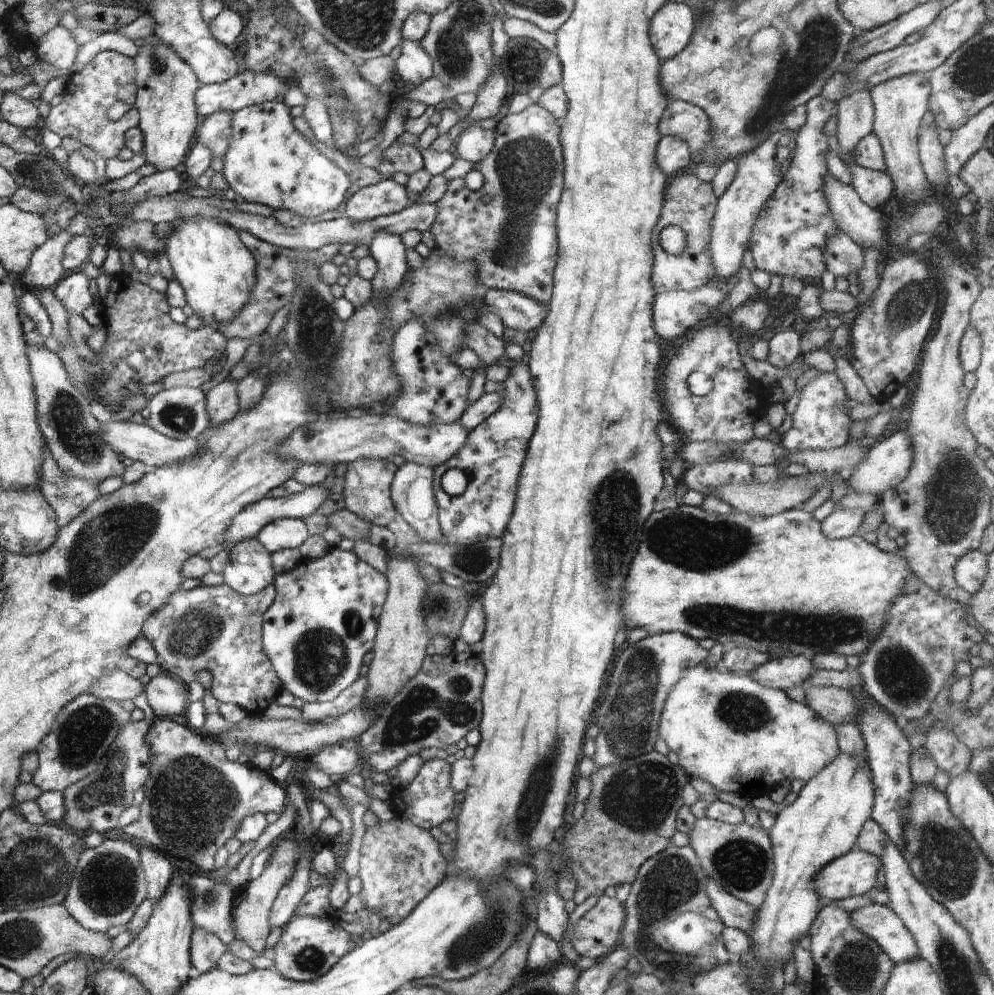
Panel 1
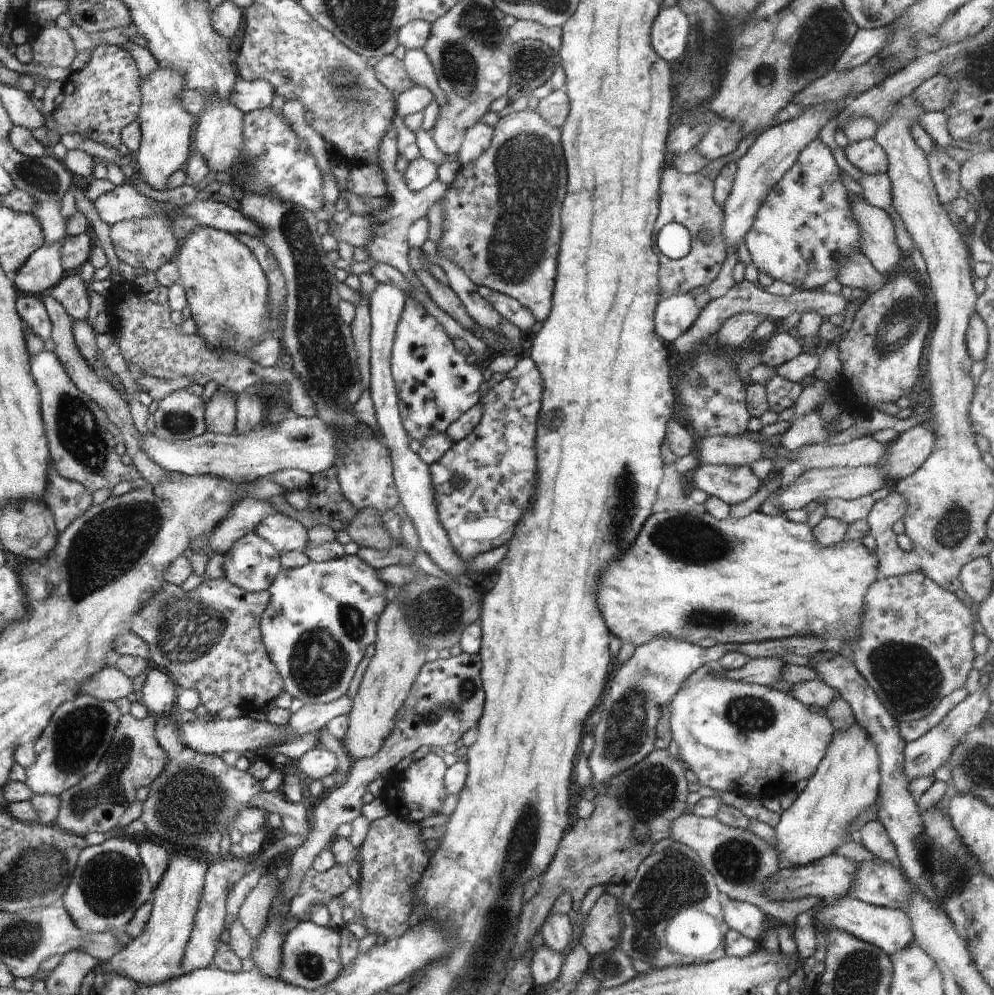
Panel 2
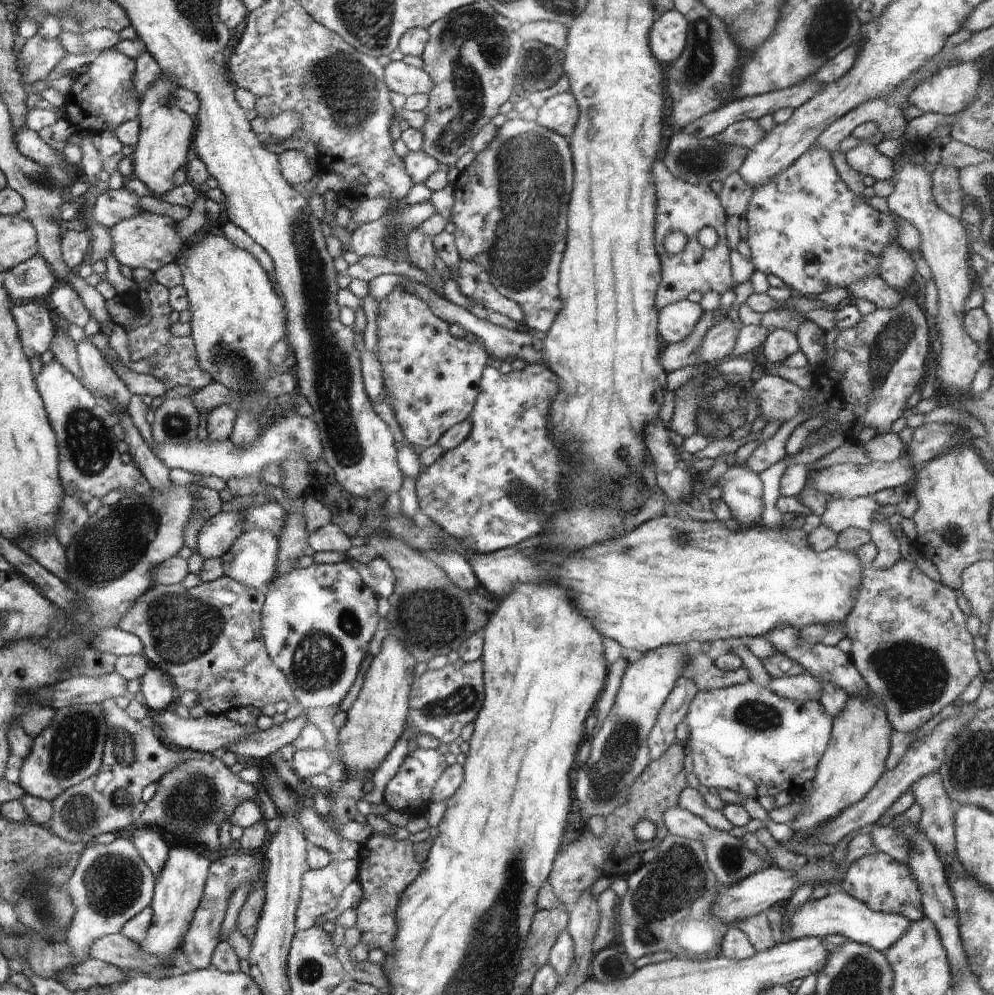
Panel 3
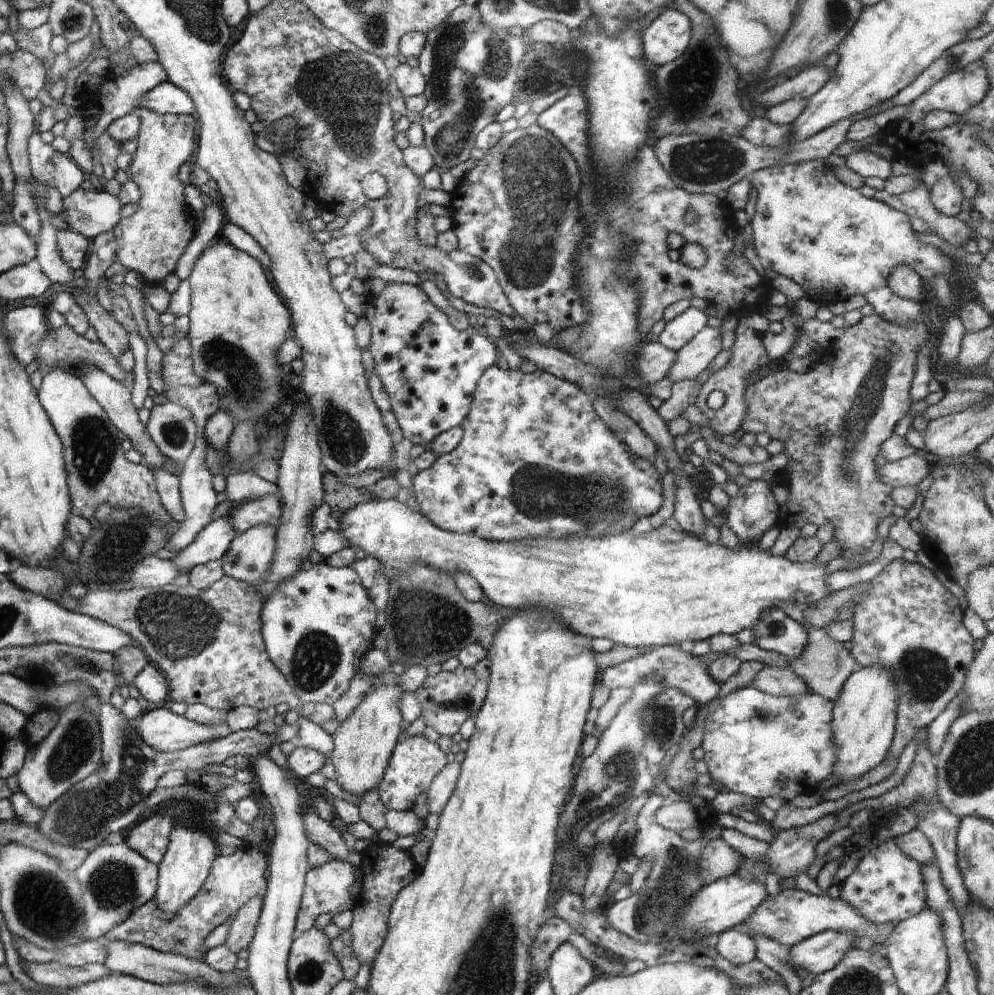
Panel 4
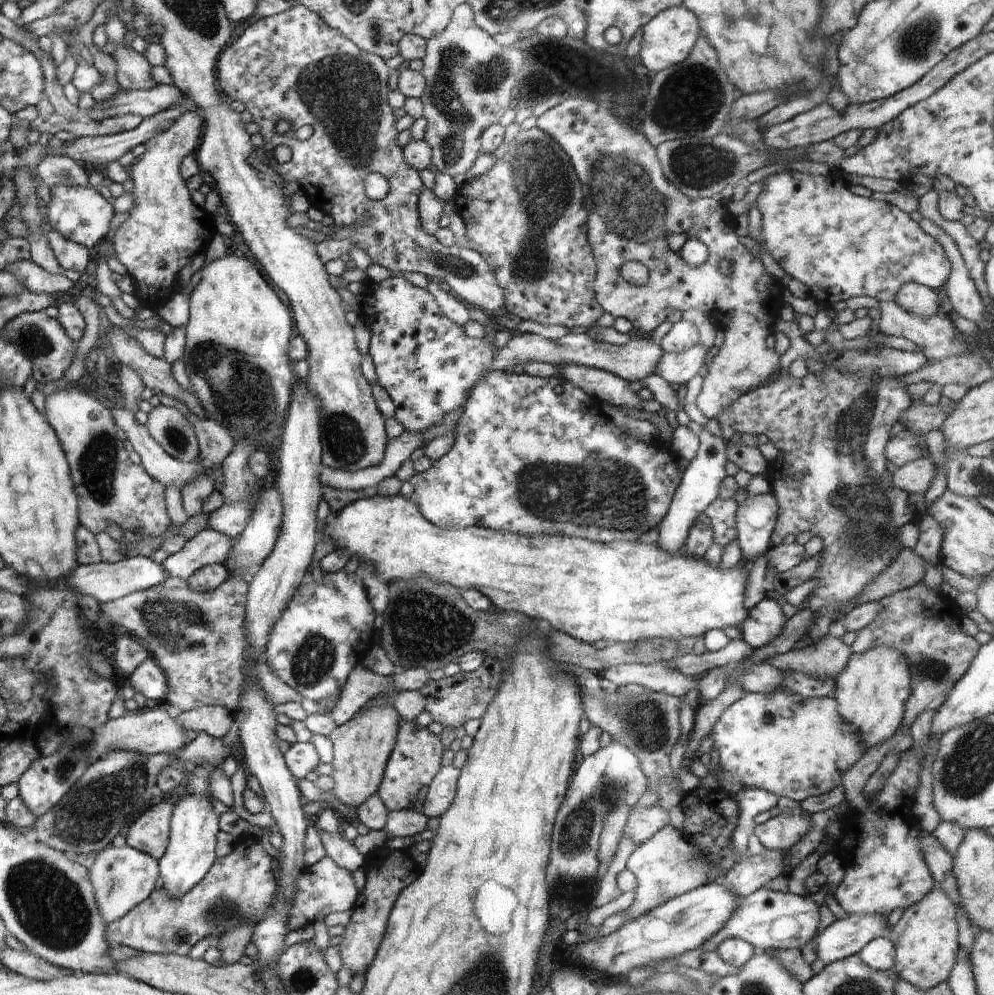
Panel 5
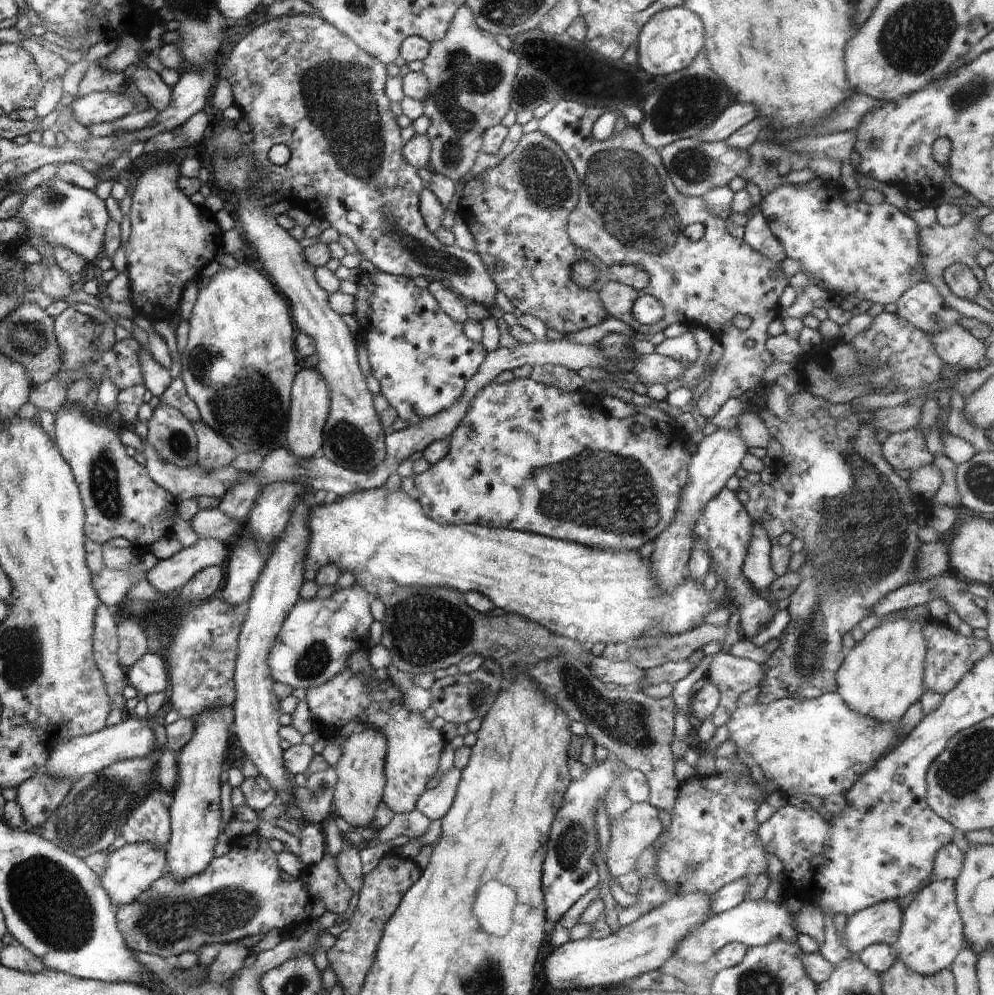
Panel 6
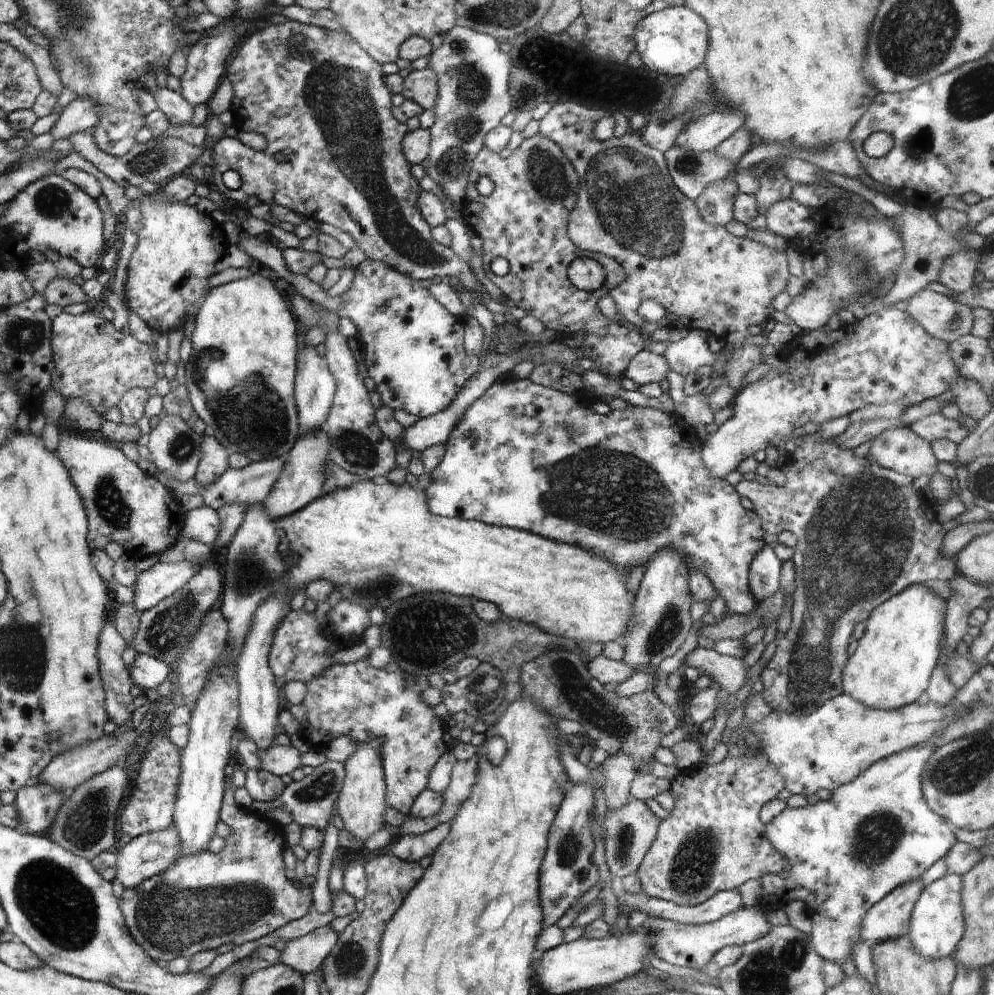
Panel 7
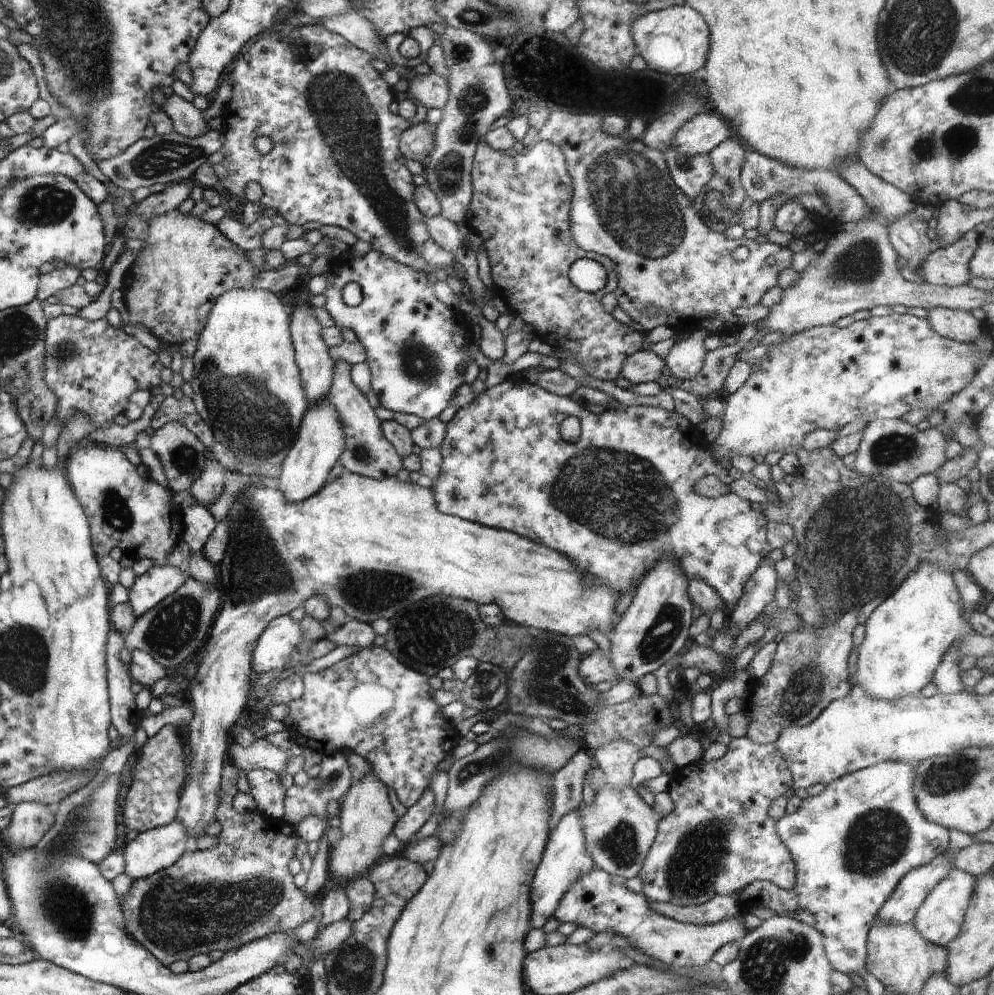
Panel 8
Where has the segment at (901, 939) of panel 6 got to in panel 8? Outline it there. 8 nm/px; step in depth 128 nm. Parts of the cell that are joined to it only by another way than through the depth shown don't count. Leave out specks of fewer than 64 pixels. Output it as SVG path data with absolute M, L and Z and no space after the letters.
M950 870L948 876L938 882L938 886L929 892L922 902L922 906L916 911L913 924L920 936L924 936L928 942L946 947L960 934L960 928L964 922L966 909L972 900L972 892L976 888L976 877L964 870Z

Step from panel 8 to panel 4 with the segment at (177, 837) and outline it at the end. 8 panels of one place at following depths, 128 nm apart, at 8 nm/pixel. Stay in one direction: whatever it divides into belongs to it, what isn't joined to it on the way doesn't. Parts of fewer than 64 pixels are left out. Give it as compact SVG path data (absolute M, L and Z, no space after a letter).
M126 841L112 845L108 842L92 850L79 869L75 870L83 884L83 902L87 916L86 941L102 940L114 926L124 922L136 908L155 898L159 865L129 847Z

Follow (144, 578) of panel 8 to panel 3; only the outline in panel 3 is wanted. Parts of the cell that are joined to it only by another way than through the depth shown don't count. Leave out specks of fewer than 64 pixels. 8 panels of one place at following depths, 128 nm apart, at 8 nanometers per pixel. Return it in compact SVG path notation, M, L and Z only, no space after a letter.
M220 511L202 525L197 536L197 552L205 559L218 559L230 550L242 533L243 512Z

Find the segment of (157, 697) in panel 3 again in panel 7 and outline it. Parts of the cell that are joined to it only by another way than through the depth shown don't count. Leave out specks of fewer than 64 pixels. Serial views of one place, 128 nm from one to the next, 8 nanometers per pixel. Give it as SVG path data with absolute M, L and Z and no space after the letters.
M137 653L132 666L129 667L133 684L144 690L158 688L164 680L167 680L172 667L160 659L152 658L144 653Z

